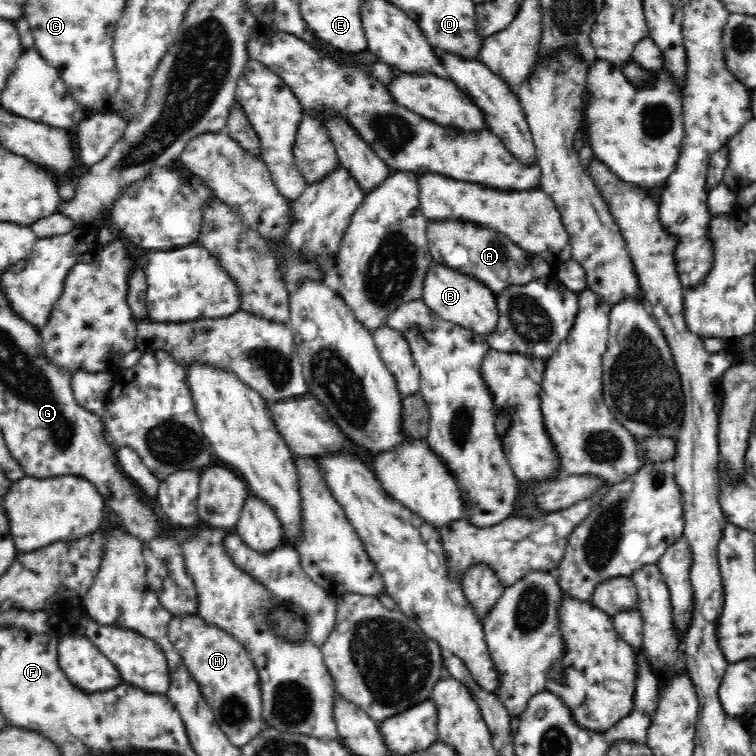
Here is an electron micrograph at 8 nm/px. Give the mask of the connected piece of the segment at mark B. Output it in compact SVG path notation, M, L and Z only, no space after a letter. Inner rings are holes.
M433 262L423 285L423 301L442 320L470 329L486 338L497 329L500 311L495 294L478 279Z

